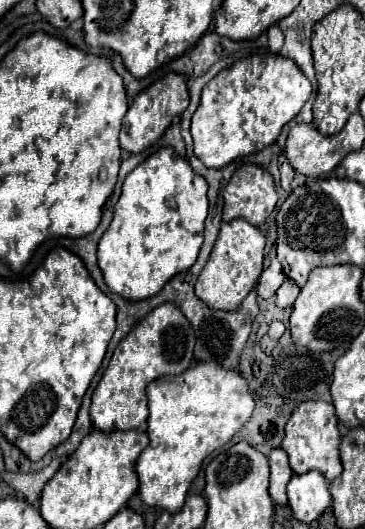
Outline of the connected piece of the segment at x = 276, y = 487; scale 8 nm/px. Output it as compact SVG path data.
M276 448L270 452L268 462L270 462L270 496L276 506L288 506L286 484L294 474L288 464L288 456L284 454L284 450Z

